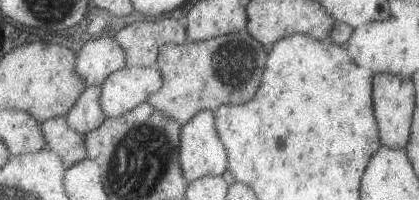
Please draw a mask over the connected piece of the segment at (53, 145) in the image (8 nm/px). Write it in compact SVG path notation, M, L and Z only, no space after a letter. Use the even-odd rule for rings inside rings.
M58 116L43 122L42 130L47 148L60 154L67 169L89 158L85 135L70 128L67 116Z

